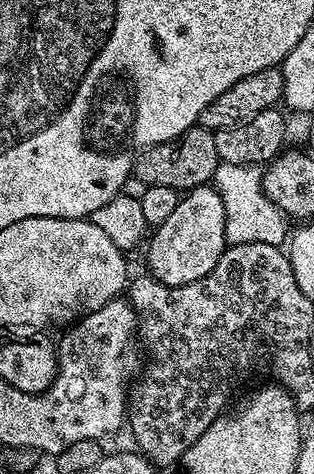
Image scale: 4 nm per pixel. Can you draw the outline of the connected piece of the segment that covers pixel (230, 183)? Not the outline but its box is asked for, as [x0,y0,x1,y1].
[211,163,287,246]

